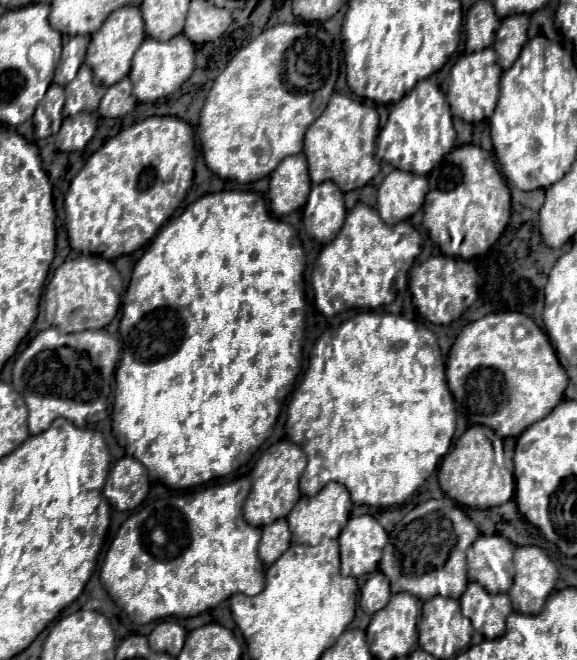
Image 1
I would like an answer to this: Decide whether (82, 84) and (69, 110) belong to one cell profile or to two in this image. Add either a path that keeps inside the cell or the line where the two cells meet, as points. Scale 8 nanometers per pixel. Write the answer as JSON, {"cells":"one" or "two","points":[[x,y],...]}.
{"cells":"one","points":[[76,106]]}

